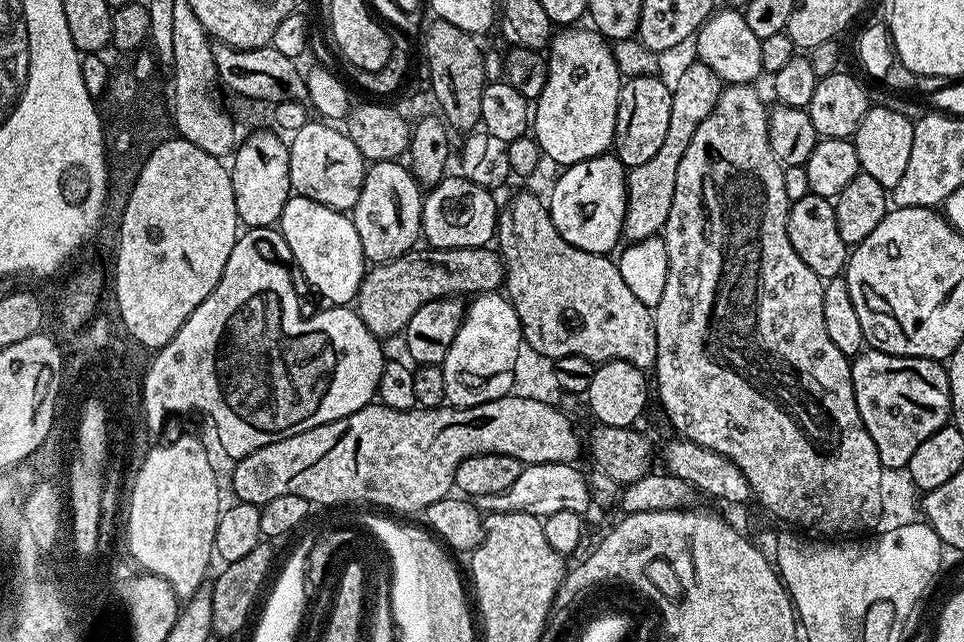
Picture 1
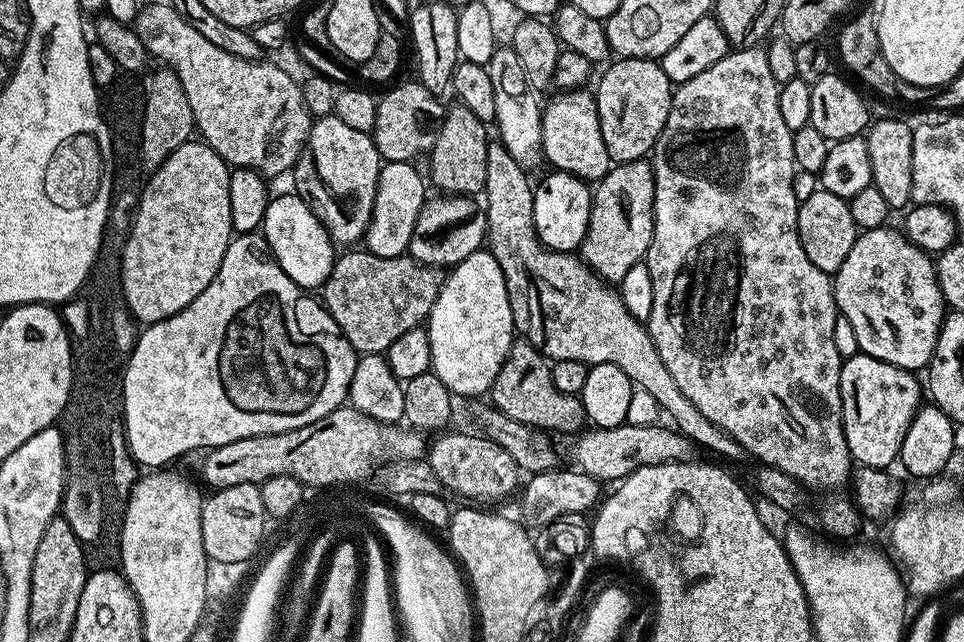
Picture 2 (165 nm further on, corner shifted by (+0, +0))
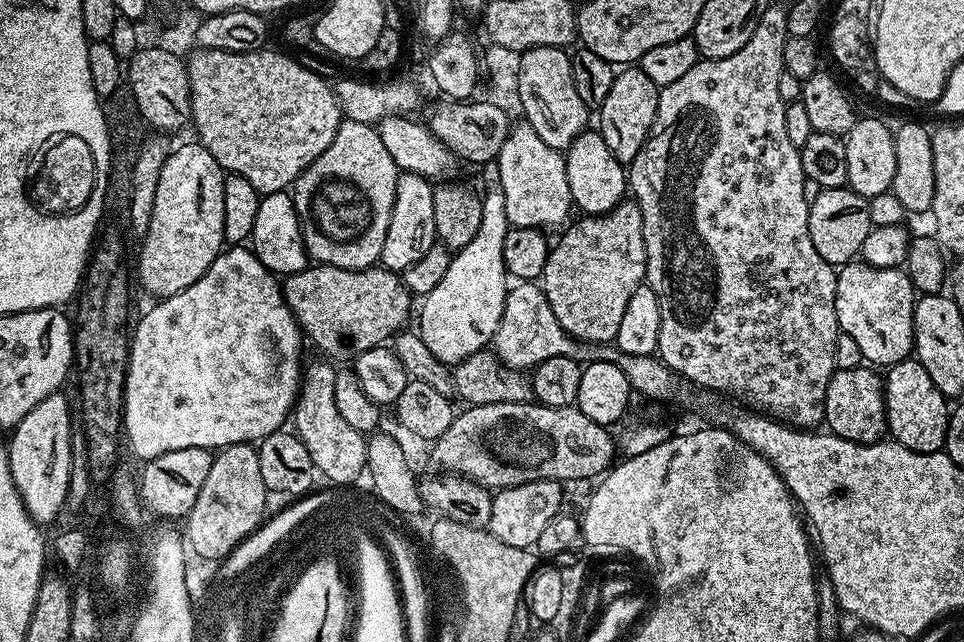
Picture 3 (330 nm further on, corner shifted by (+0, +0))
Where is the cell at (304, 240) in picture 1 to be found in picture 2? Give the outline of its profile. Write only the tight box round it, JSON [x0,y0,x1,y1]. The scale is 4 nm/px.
[262,194,338,290]

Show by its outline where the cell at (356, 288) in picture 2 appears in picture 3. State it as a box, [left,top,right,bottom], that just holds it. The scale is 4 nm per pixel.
[283,263,414,361]

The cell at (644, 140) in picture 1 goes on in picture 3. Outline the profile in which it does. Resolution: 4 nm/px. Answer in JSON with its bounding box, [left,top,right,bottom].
[598,66,660,166]

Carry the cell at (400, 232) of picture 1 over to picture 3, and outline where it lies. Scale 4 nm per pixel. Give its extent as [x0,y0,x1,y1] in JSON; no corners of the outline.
[380,172,438,274]

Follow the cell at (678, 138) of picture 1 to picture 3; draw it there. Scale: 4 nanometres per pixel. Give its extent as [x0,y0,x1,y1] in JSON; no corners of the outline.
[542,198,648,346]

